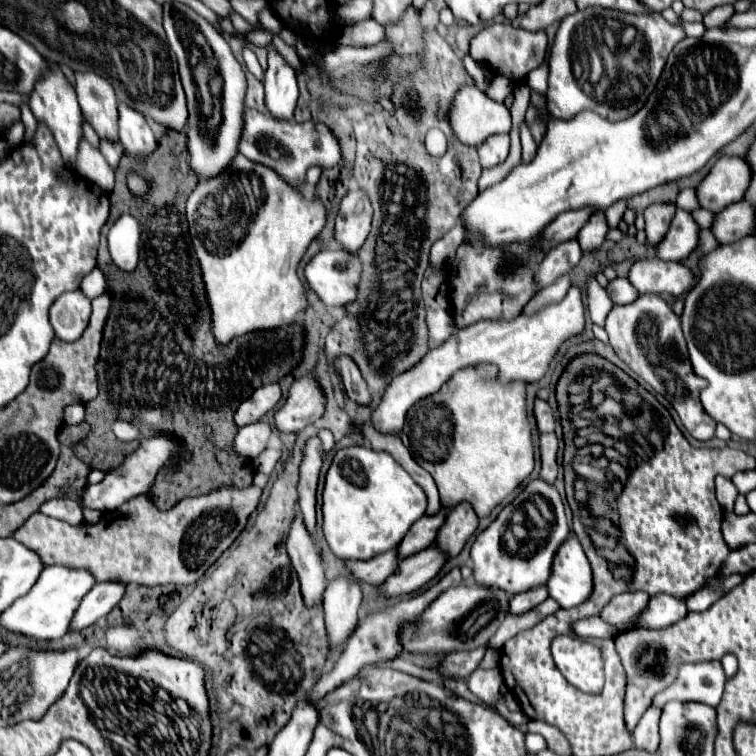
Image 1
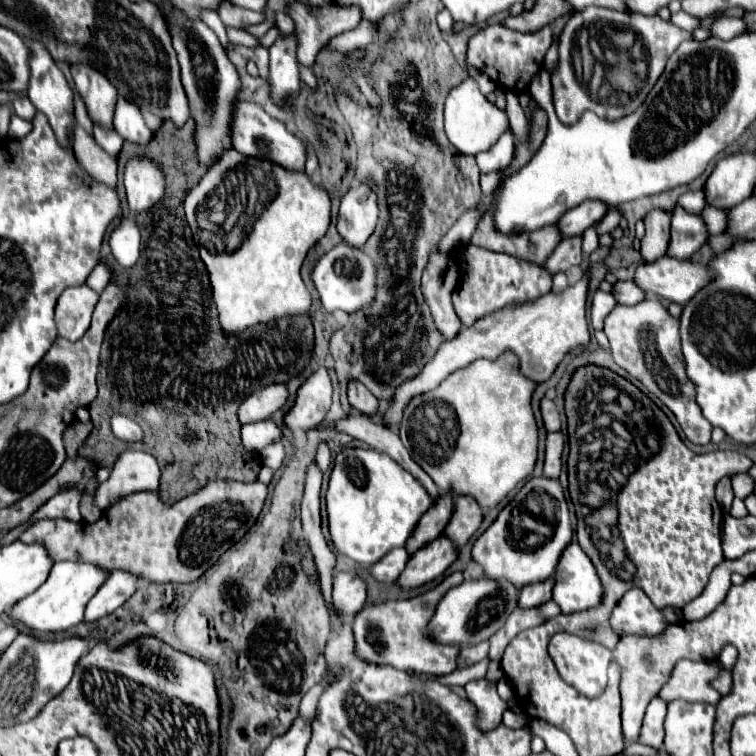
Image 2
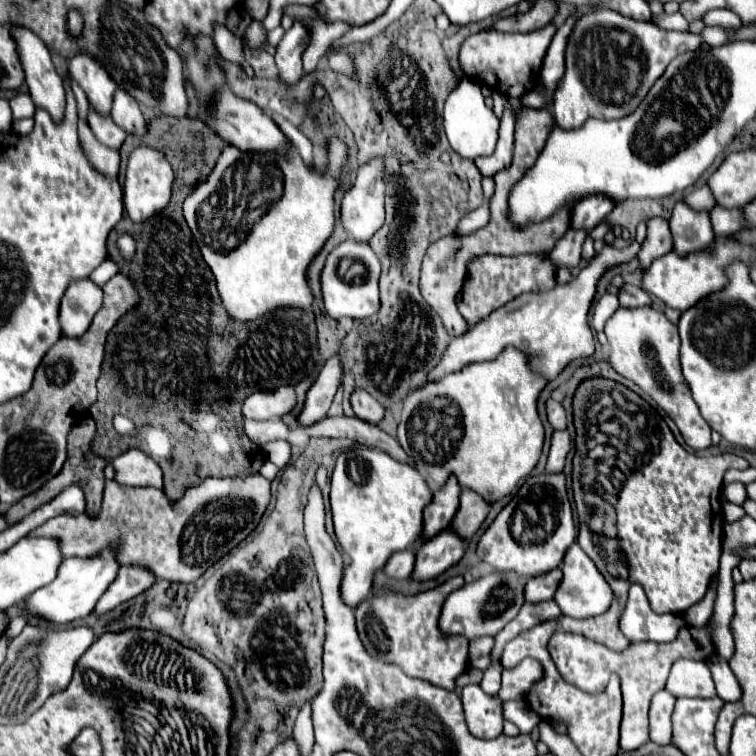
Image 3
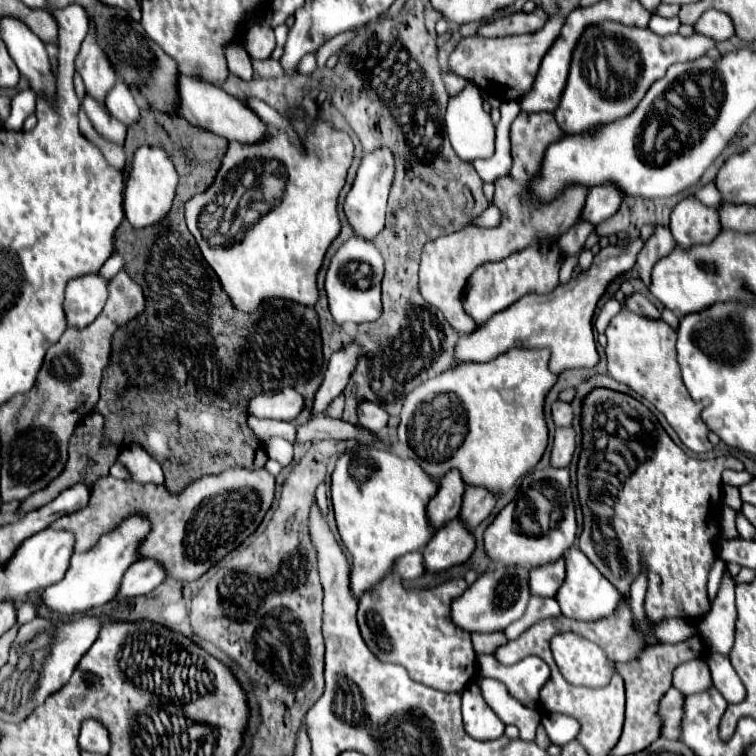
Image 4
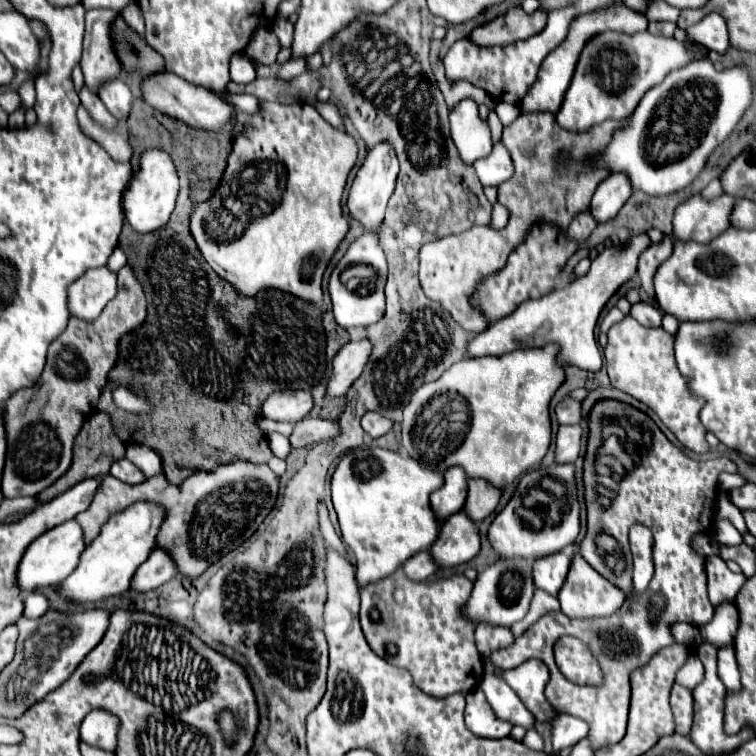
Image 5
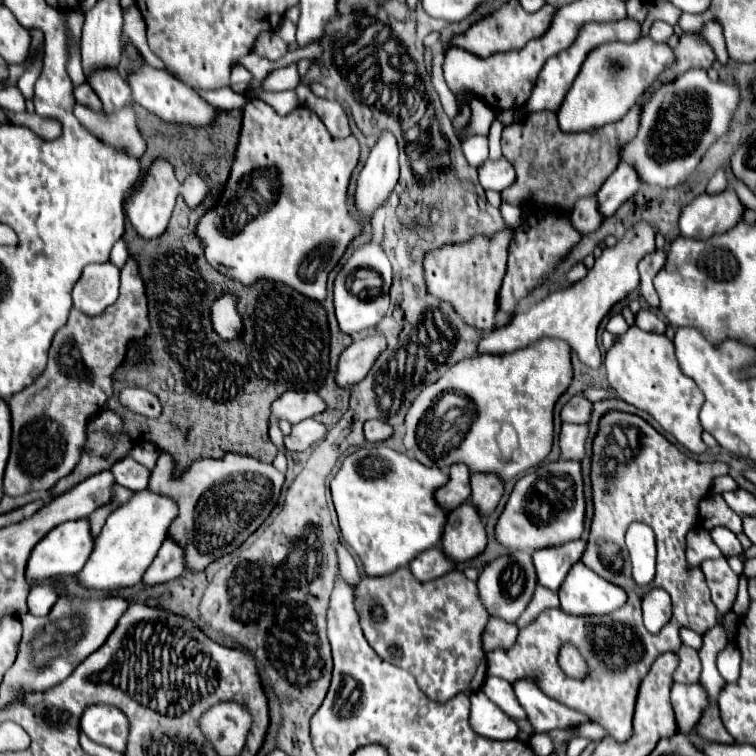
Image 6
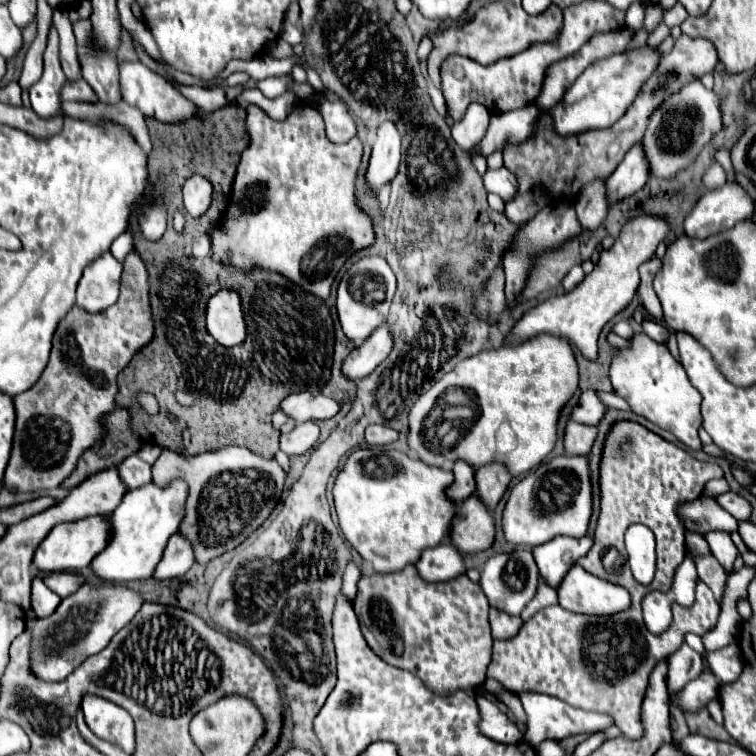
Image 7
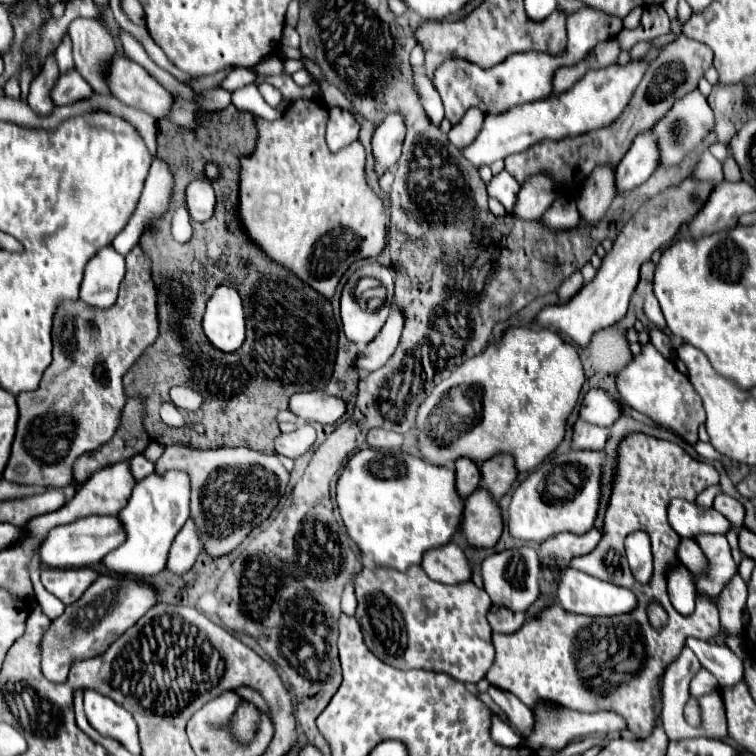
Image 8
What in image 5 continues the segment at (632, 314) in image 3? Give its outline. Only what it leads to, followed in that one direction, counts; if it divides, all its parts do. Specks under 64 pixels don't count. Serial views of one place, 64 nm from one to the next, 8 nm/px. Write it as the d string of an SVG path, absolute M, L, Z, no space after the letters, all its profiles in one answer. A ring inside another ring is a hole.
M626 316L608 332L608 346L604 348L604 358L612 388L630 394L632 398L654 410L662 424L674 432L682 446L690 448L696 454L708 452L710 446L704 438L706 428L698 420L698 412L704 406L704 398L692 394L692 390L688 388L688 380L676 368L674 336L670 336L664 328L644 328L632 316Z

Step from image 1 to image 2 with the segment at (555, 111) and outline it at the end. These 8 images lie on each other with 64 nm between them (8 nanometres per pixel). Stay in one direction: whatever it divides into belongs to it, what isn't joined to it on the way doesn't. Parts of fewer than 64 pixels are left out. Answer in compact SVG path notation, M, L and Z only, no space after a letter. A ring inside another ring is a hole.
M590 7L589 12L575 12L564 26L562 34L560 34L560 62L558 62L556 72L552 74L552 90L554 90L556 116L558 116L558 120L562 124L574 124L574 122L579 120L584 110L590 110L588 106L592 106L588 102L590 100L590 94L588 92L580 92L584 88L580 88L580 82L576 78L576 72L574 72L574 64L572 64L574 62L572 60L572 52L574 52L574 44L576 44L576 31L580 27L592 23L592 20L612 20L612 24L615 26L615 10L604 12L604 8Z

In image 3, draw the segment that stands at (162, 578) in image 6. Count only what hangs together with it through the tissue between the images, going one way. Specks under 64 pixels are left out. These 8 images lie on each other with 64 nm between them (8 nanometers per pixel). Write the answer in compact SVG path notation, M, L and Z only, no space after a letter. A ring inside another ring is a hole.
M122 566L116 580L112 582L112 588L108 588L104 592L104 596L98 600L94 612L104 614L104 612L116 608L118 604L122 604L122 602L126 602L130 598L136 598L144 590L152 588L154 582L156 582L156 574L150 568Z

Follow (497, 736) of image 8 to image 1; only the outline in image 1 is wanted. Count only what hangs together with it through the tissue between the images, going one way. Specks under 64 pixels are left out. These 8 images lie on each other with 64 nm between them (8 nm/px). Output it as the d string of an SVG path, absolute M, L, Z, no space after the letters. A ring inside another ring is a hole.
M492 668L492 670L474 670L466 684L468 684L468 690L482 702L486 704L488 708L492 708L498 698L500 698L500 684L502 684L502 674L500 674L500 668Z

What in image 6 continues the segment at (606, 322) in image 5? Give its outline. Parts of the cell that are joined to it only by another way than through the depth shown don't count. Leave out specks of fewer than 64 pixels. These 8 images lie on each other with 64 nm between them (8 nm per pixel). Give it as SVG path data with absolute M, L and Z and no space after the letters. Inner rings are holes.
M614 314L614 316L608 320L606 330L612 332L612 334L616 334L616 336L622 336L622 334L628 330L628 324L626 324L626 320L622 318L622 314Z

